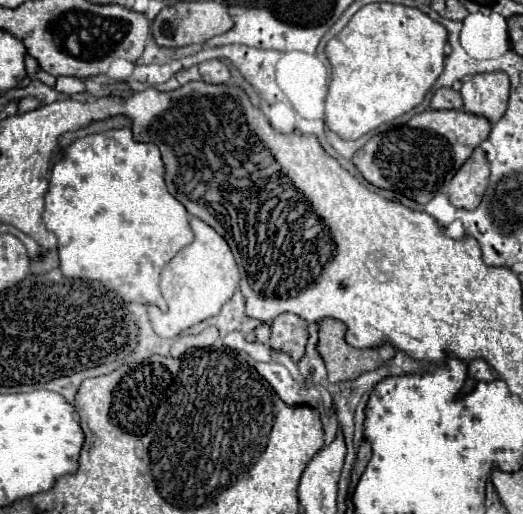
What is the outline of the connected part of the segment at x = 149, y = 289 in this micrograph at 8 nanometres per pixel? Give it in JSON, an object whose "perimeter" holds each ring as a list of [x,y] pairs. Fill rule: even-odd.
{"perimeter":[[[122,128],[122,130],[108,130],[108,132],[104,132],[104,134],[90,134],[90,136],[84,136],[84,138],[78,138],[72,146],[68,146],[68,150],[66,150],[66,158],[62,158],[62,162],[56,162],[52,165],[51,172],[48,175],[48,192],[46,192],[46,206],[44,206],[44,216],[42,216],[42,220],[44,220],[44,226],[50,230],[50,232],[54,232],[56,234],[57,246],[55,249],[58,252],[58,268],[54,268],[54,270],[60,270],[64,276],[68,276],[68,278],[86,278],[86,280],[98,280],[98,282],[102,282],[108,290],[112,290],[112,292],[116,292],[124,302],[140,302],[140,304],[156,304],[156,306],[160,306],[160,308],[164,308],[164,300],[162,300],[162,294],[160,294],[160,270],[182,250],[182,248],[186,248],[192,240],[194,240],[194,236],[192,236],[192,230],[190,230],[190,224],[188,224],[188,212],[186,212],[186,208],[174,198],[174,196],[170,196],[168,194],[168,190],[166,190],[166,184],[164,184],[164,162],[162,162],[162,158],[160,158],[160,152],[158,152],[158,148],[154,146],[154,144],[138,144],[138,142],[134,142],[132,140],[132,132],[130,132],[130,128]]]}

